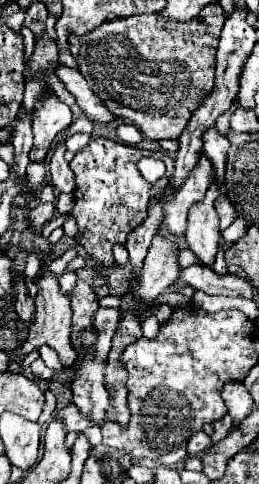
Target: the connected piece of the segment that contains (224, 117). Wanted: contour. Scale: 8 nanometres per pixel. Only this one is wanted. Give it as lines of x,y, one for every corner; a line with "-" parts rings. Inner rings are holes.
233,104
233,106
231,106
231,108
227,112
225,112
221,116
219,116
219,118
216,120
217,129
225,136
227,136
227,134
230,130
230,117
231,117
231,114
236,109
237,109
237,106
235,106
235,104

